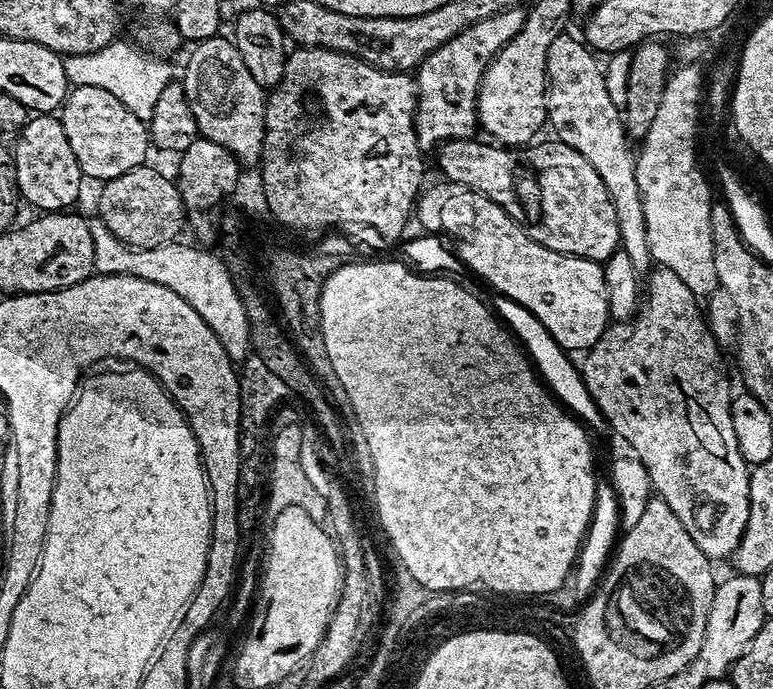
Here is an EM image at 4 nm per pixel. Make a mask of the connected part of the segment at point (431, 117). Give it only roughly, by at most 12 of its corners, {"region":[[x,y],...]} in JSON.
{"region":[[517,6],[466,26],[415,69],[428,154],[477,135],[484,71],[524,28]]}

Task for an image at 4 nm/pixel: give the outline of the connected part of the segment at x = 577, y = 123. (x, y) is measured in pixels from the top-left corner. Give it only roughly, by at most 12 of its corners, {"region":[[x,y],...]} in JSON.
{"region":[[593,49],[546,54],[547,123],[606,186],[620,248],[653,267],[637,153]]}

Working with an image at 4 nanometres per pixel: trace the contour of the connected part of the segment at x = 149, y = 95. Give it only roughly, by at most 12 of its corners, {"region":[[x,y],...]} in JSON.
{"region":[[123,38],[67,57],[69,85],[110,90],[148,122],[174,80],[167,59]]}

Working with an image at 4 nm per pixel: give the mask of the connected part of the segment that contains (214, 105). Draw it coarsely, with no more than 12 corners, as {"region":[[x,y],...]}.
{"region":[[231,39],[195,45],[185,96],[199,135],[259,165],[265,89]]}

